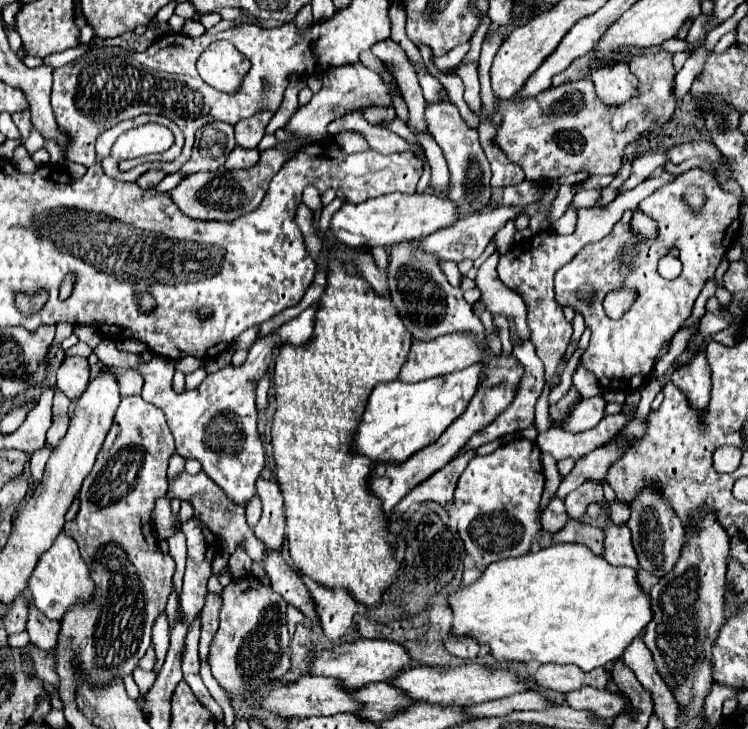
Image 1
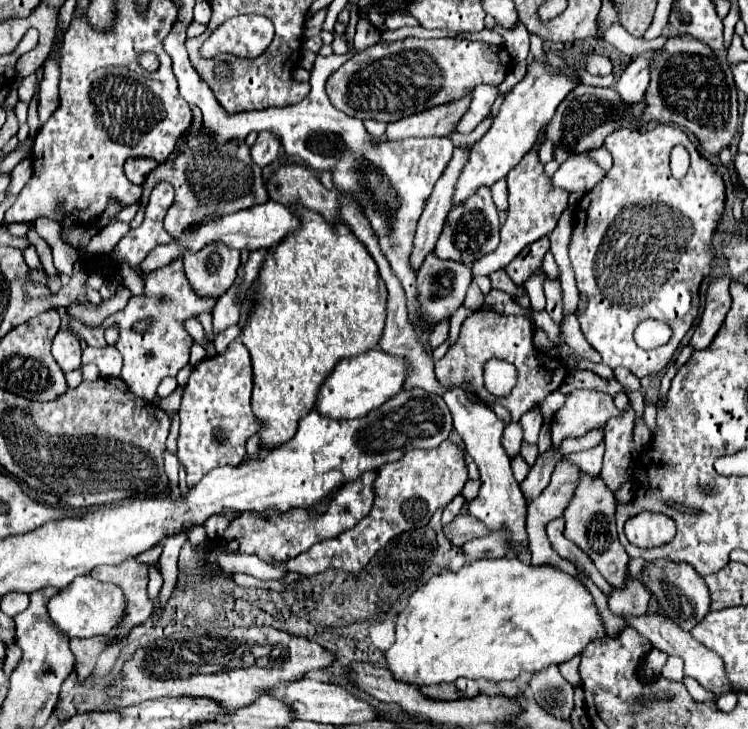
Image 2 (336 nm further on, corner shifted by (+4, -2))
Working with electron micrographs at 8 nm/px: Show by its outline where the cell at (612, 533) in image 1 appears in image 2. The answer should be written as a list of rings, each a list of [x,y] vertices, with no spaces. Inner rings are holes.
[[[646,613],[638,617],[631,617],[628,620],[628,625],[634,627],[640,635],[644,635],[656,649],[668,653],[668,655],[678,655],[684,659],[684,673],[692,679],[696,679],[700,685],[704,685],[706,689],[714,691],[714,695],[718,697],[720,693],[726,693],[726,691],[732,691],[732,687],[728,687],[728,679],[724,675],[724,663],[722,659],[708,651],[702,643],[696,643],[690,633],[686,633],[684,629],[680,629],[670,617],[666,615],[660,615],[660,613]]]

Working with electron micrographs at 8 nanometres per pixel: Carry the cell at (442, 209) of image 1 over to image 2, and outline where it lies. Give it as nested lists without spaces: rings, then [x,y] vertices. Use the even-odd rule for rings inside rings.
[[[268,201],[260,207],[250,207],[250,209],[244,209],[244,211],[238,211],[238,213],[232,213],[232,215],[224,215],[220,221],[216,223],[208,223],[208,225],[202,225],[200,229],[196,229],[194,233],[182,233],[180,237],[176,237],[172,243],[168,245],[160,245],[156,247],[156,251],[152,251],[152,255],[148,255],[148,259],[144,261],[144,271],[154,271],[156,267],[164,267],[168,265],[172,259],[178,259],[184,255],[186,249],[192,249],[192,251],[198,251],[200,247],[208,245],[208,243],[214,243],[214,241],[220,241],[220,243],[228,243],[230,247],[234,249],[260,249],[260,247],[276,247],[286,235],[290,235],[292,231],[298,231],[300,229],[300,219],[294,211],[290,211],[290,207],[282,205],[282,203],[276,203],[276,201]]]

